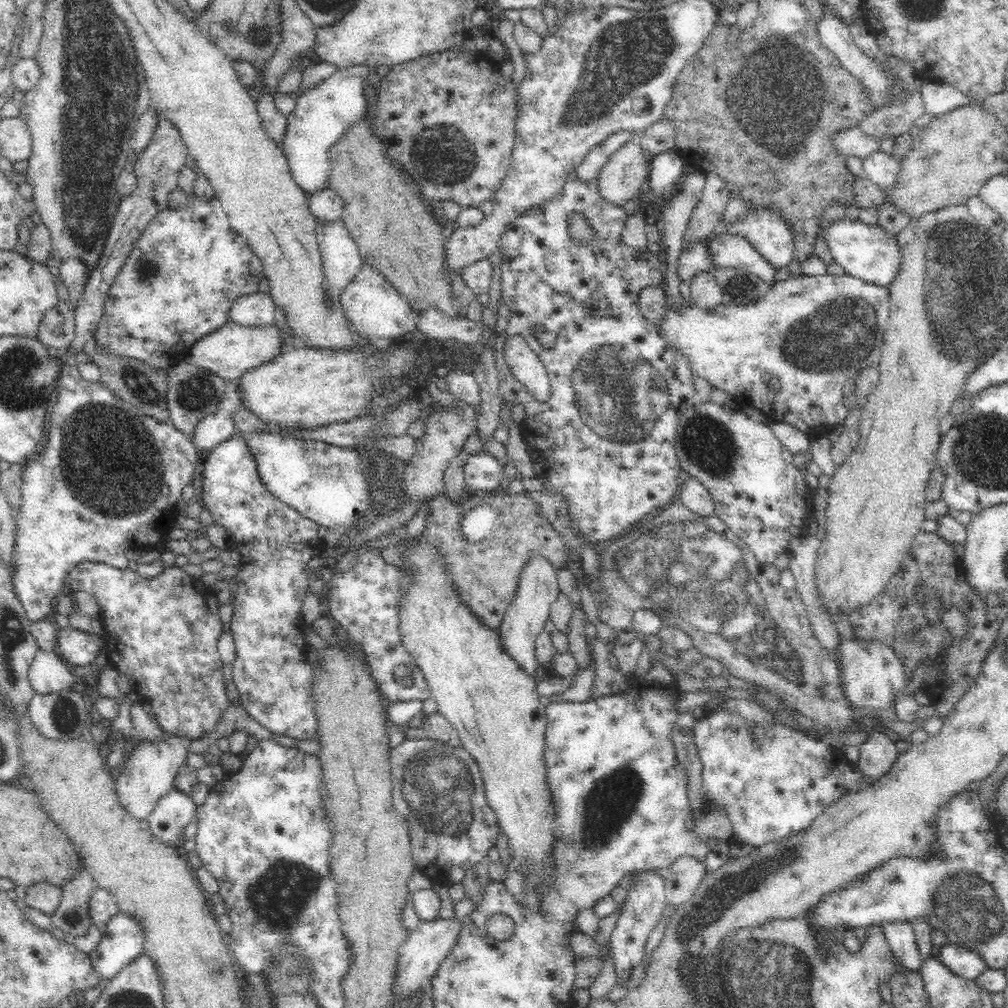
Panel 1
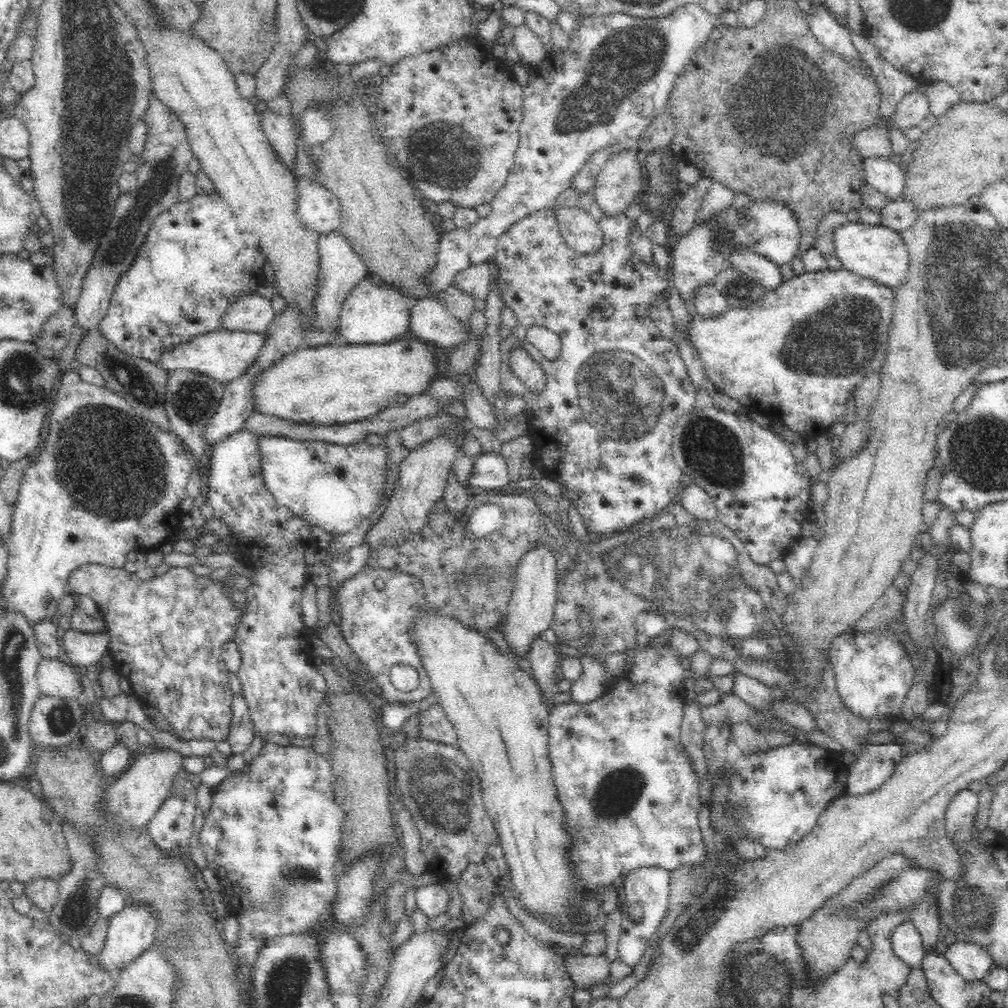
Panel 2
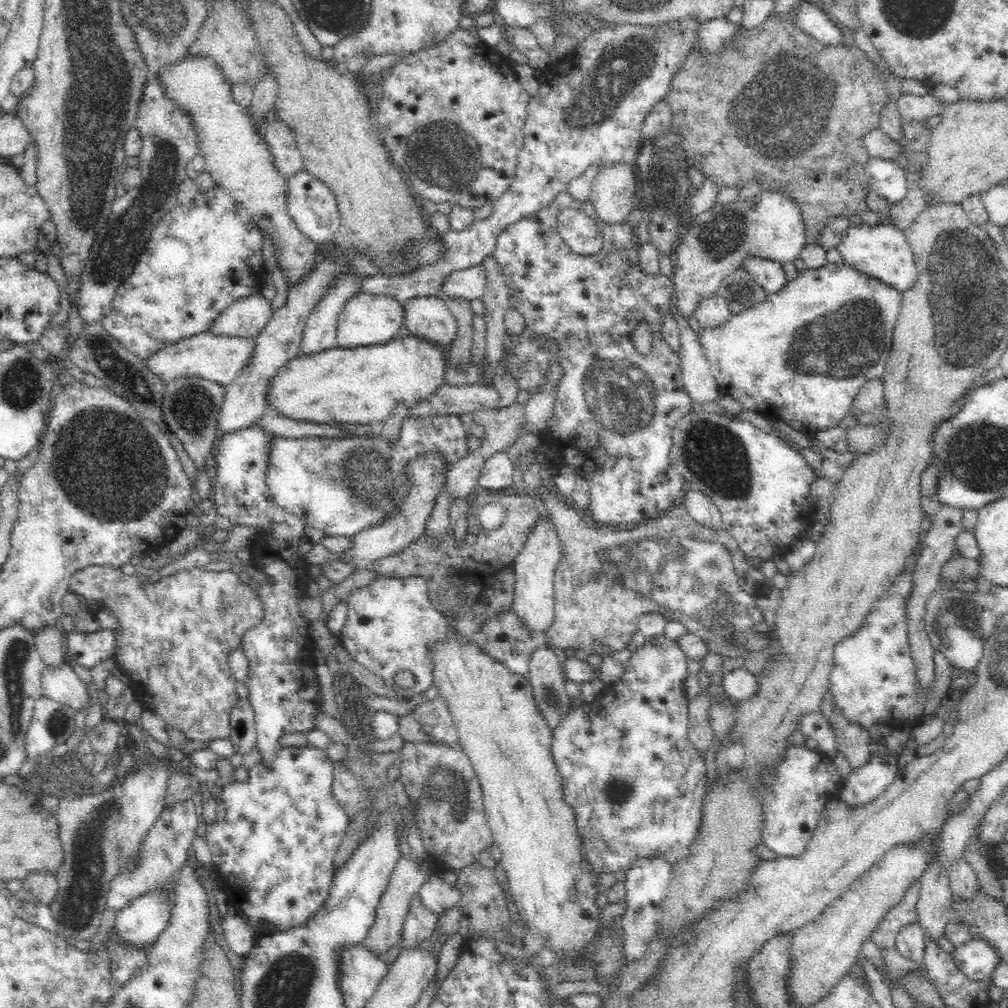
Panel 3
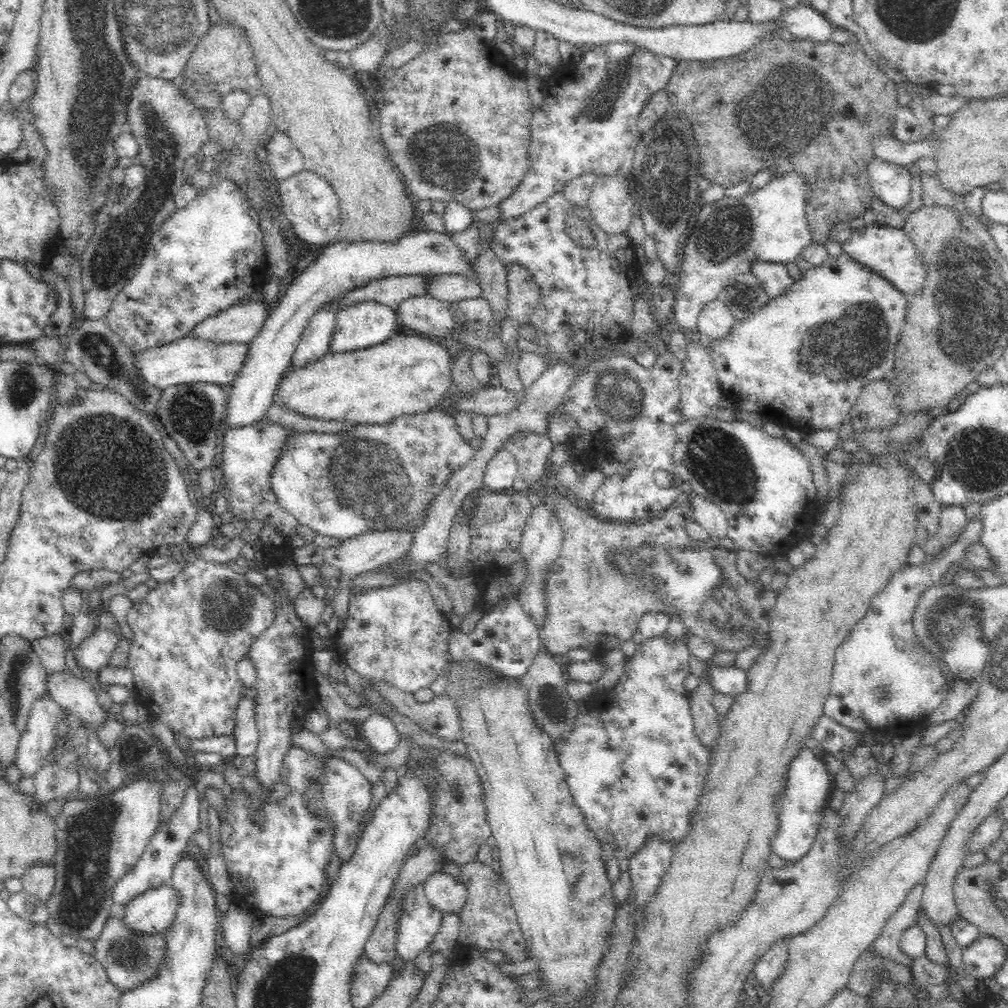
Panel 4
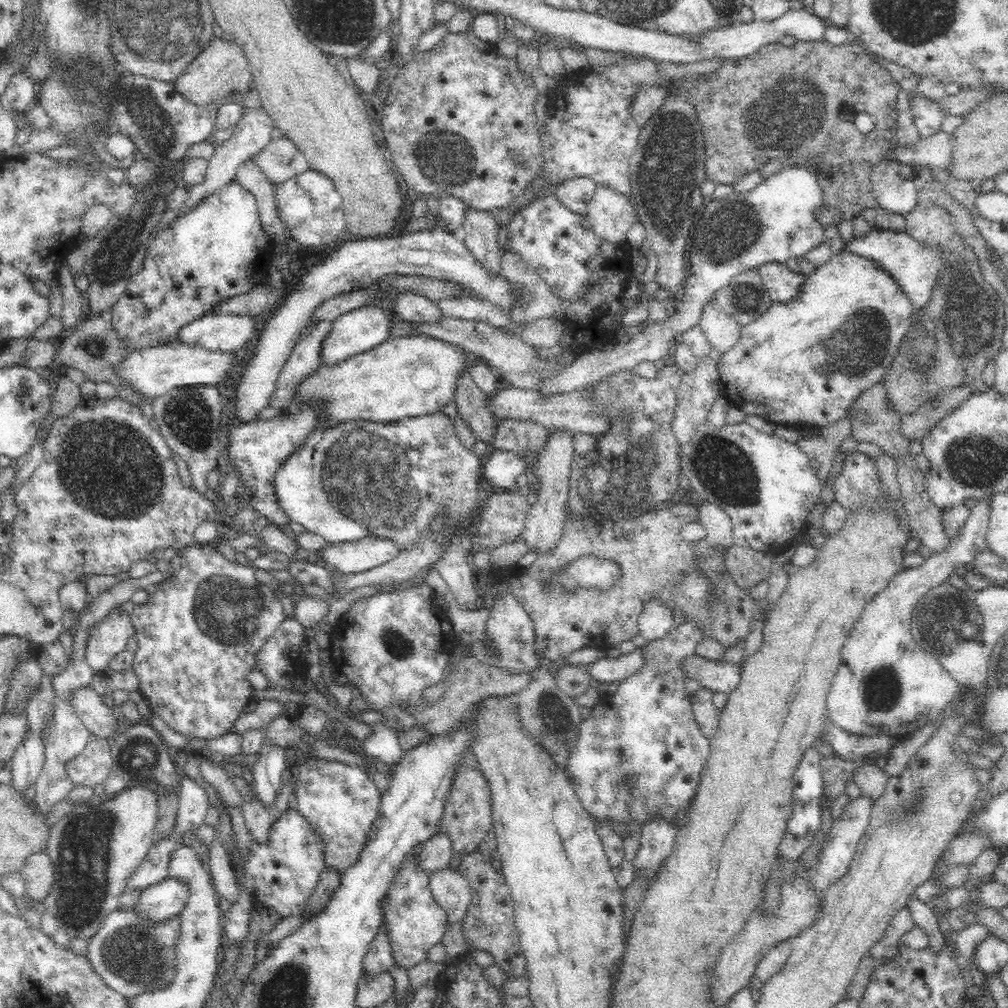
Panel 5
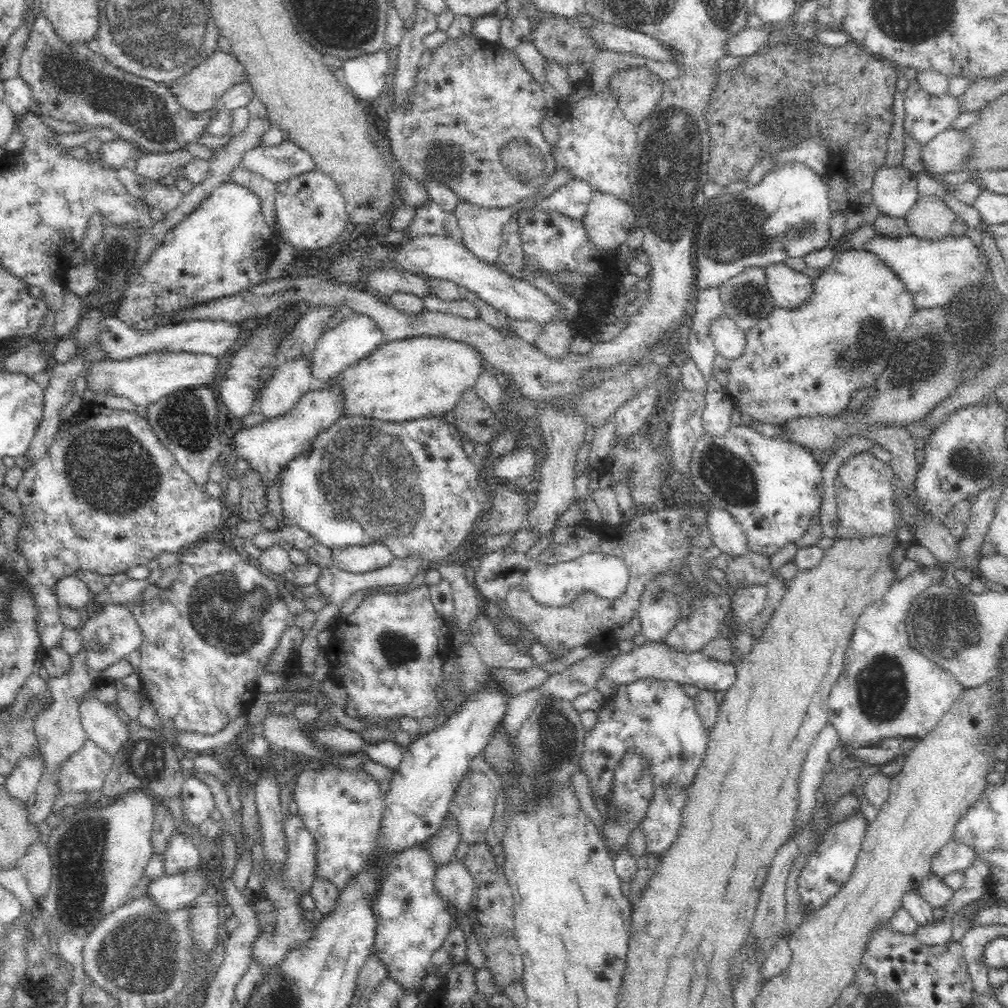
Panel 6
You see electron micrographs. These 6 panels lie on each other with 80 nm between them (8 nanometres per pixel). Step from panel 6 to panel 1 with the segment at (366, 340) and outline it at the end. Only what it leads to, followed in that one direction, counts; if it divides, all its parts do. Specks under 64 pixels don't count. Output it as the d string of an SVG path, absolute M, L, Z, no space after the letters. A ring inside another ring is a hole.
M362 261L358 272L341 290L339 299L346 315L354 322L356 333L360 335L386 339L396 339L407 332L415 335L417 314L414 314L413 307L403 300L388 277L368 261Z

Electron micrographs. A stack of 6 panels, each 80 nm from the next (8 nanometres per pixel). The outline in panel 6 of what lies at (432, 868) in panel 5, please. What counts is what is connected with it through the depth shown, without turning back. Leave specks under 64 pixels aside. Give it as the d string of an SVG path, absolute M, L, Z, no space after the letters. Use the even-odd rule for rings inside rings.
M449 814L445 817L440 830L432 835L425 844L423 844L428 859L434 862L436 868L449 864L455 856L456 848L458 848L457 828L453 825L453 820L449 818Z

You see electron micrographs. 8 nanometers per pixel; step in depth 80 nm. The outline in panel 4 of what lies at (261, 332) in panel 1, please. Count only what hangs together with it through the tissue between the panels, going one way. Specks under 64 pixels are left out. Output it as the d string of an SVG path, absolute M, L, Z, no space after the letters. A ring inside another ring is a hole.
M188 335L158 348L146 350L142 354L136 354L137 366L149 384L158 386L161 390L192 381L227 386L238 377L245 366L249 348L249 343L245 342L218 342L214 339Z

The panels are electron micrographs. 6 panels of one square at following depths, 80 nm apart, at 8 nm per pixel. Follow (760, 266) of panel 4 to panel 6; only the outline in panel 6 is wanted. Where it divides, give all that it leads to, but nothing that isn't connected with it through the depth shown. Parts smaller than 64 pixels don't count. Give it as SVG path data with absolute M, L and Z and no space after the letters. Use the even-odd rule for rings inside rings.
M785 262L766 265L763 273L775 306L797 307L811 293L812 279L805 273L786 266Z

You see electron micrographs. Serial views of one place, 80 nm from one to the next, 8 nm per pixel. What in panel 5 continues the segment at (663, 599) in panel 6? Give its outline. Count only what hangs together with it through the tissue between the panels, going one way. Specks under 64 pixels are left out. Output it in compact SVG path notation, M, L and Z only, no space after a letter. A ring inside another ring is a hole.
M652 601L646 605L644 612L638 619L639 635L645 642L652 642L664 638L672 628L674 612L663 606L658 601Z

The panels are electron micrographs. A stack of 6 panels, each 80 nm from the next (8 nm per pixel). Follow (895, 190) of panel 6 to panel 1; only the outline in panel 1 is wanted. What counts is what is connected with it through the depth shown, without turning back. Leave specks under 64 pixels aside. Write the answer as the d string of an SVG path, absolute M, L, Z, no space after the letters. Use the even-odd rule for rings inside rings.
M876 151L863 159L863 176L874 181L882 190L891 187L900 170L900 164L892 155Z

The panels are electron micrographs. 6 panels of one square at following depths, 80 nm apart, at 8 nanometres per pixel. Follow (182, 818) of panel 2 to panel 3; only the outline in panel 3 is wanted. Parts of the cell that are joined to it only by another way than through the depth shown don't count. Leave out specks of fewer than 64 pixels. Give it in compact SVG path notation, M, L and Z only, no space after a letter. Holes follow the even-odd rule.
M192 799L170 803L165 805L155 823L145 836L143 843L143 864L138 870L121 877L116 876L108 892L106 892L106 909L120 910L125 908L131 901L134 901L144 893L148 893L152 887L158 886L158 883L164 882L172 874L178 873L182 866L186 864L188 849L197 837L195 832L198 826L198 814L196 814L196 805Z

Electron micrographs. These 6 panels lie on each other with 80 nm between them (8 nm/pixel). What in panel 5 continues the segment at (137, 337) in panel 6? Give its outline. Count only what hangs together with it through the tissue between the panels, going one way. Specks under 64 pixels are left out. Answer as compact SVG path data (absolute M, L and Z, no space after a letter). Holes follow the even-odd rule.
M218 311L190 322L176 339L210 350L238 350L256 336L256 325L261 320L256 315Z

